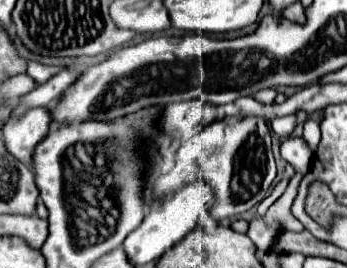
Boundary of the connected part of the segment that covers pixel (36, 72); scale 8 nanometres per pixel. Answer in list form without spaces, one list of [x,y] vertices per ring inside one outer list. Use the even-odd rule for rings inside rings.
[[[29,60],[27,62],[27,74],[37,82],[37,84],[45,84],[51,76],[55,76],[61,68],[59,66],[47,66],[47,64],[41,64],[41,62],[33,62]]]

